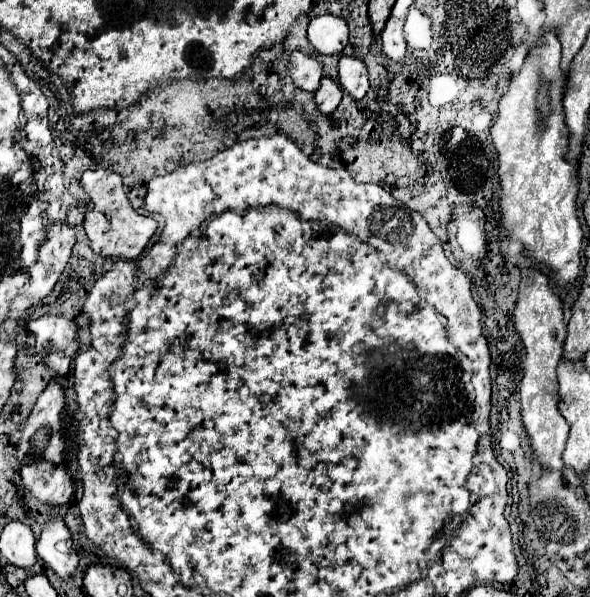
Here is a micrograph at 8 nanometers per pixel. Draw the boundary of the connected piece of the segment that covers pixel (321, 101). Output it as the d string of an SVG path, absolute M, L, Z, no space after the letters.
M323 76L323 78L321 78L321 86L319 86L319 90L315 92L315 102L317 102L319 110L321 110L323 114L331 114L331 112L339 106L341 98L343 98L341 86L339 86L333 78Z

